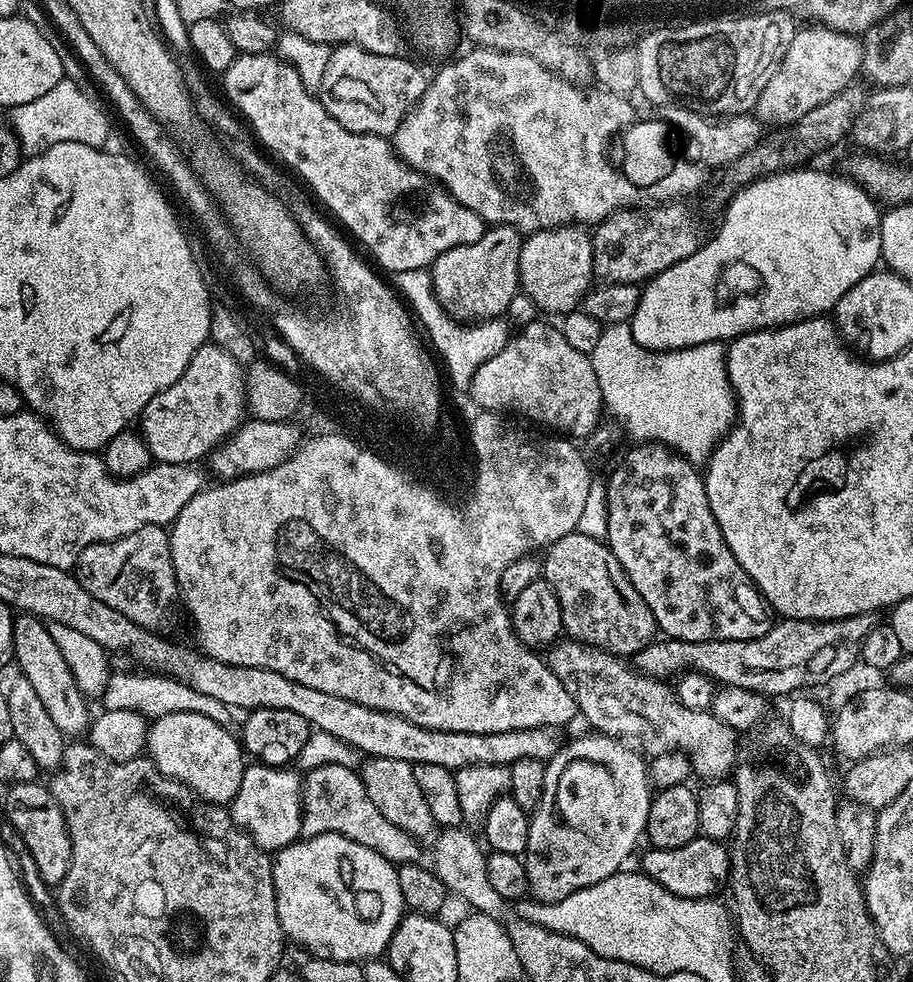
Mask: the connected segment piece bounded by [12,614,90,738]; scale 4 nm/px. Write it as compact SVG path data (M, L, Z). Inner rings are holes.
M20 614L12 621L14 626L14 657L15 667L19 675L25 676L34 686L42 706L46 706L46 714L50 714L54 726L62 730L65 737L80 738L87 733L90 727L90 712L88 716L89 701L84 691L74 680L70 666L66 666L66 658L62 658L62 650L58 650L58 642L54 642L51 627L39 616Z

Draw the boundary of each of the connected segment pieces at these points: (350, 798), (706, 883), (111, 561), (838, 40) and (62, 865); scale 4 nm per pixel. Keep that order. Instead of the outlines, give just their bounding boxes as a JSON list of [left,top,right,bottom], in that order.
[[302,765,421,866],[639,835,730,900],[74,525,178,630],[755,26,864,125],[2,782,72,886]]

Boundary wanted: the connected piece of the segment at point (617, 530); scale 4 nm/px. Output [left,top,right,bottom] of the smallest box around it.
[606,442,774,642]

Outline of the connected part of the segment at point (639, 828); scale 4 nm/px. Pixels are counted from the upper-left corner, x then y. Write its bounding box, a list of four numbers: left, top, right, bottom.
[522,735,654,904]

